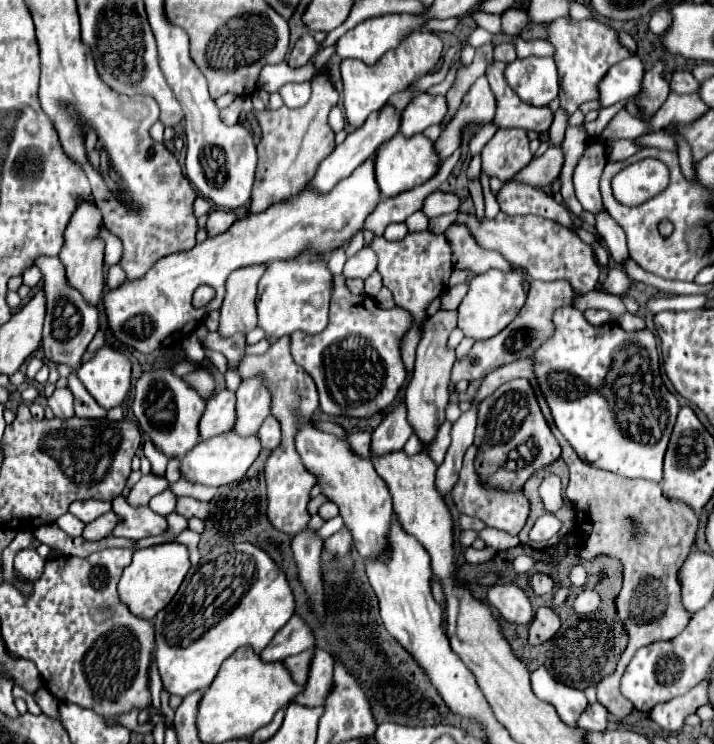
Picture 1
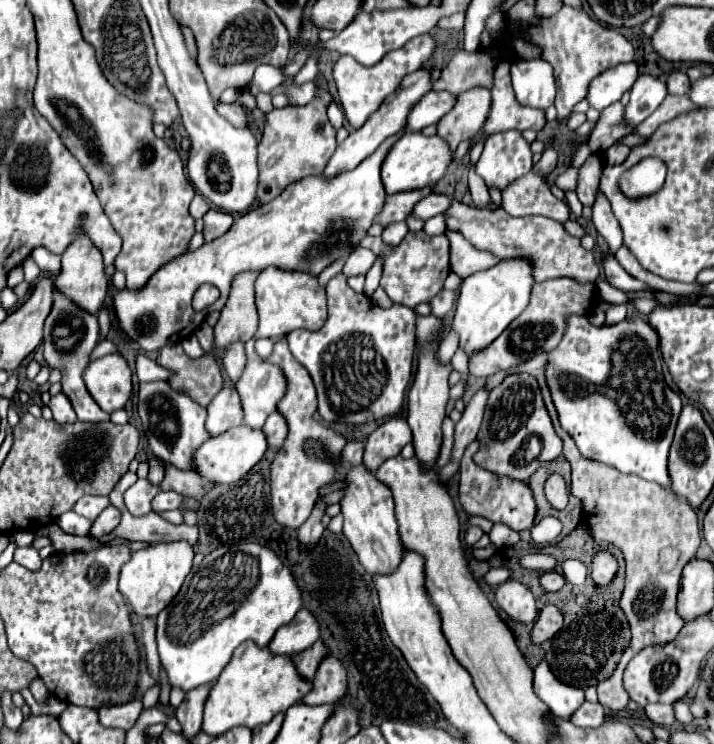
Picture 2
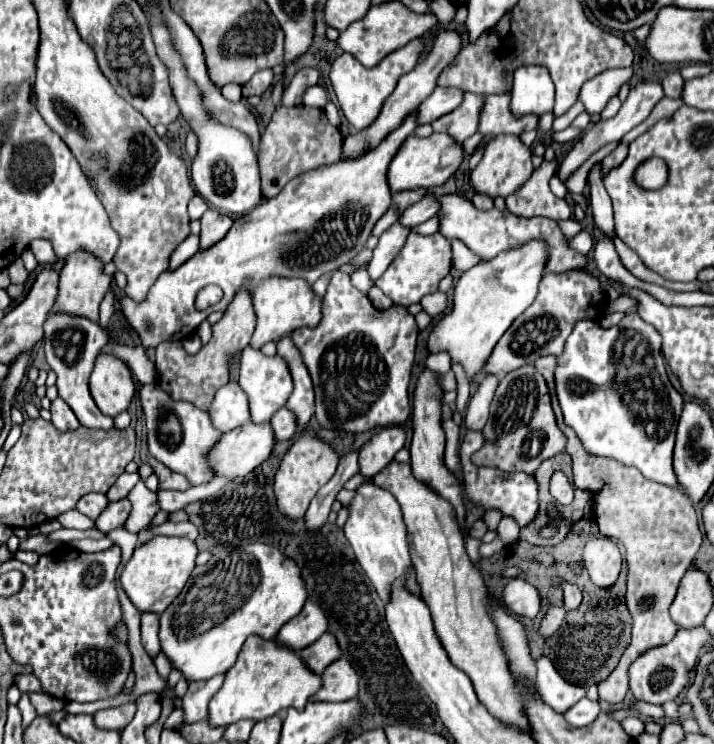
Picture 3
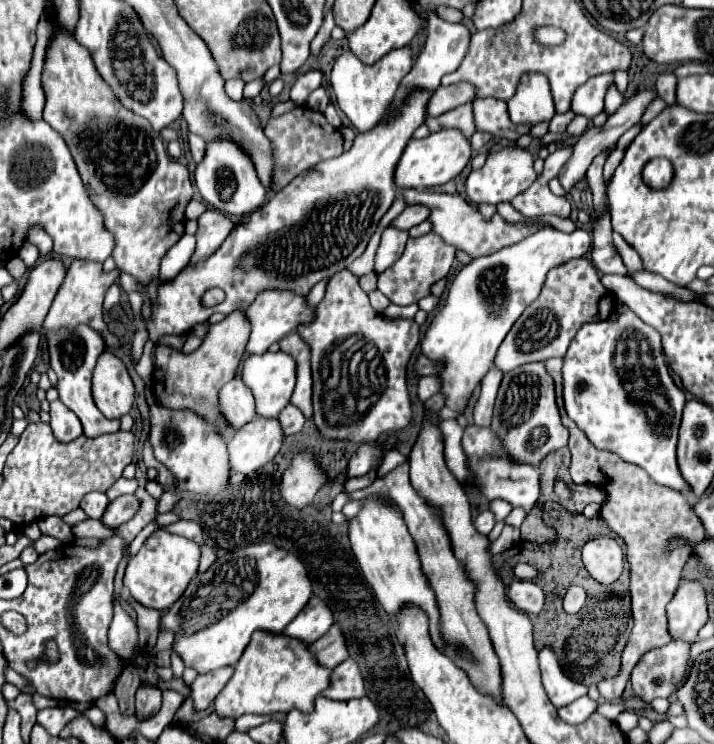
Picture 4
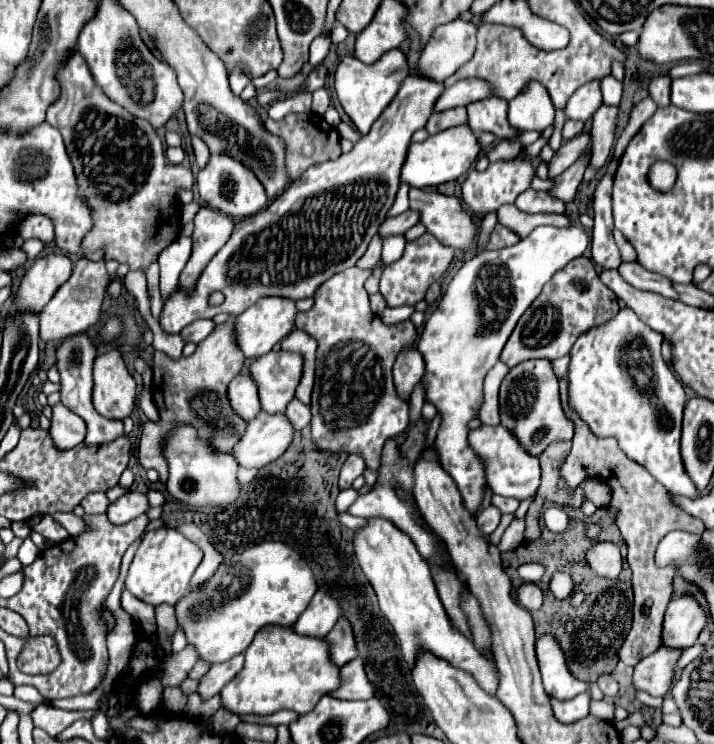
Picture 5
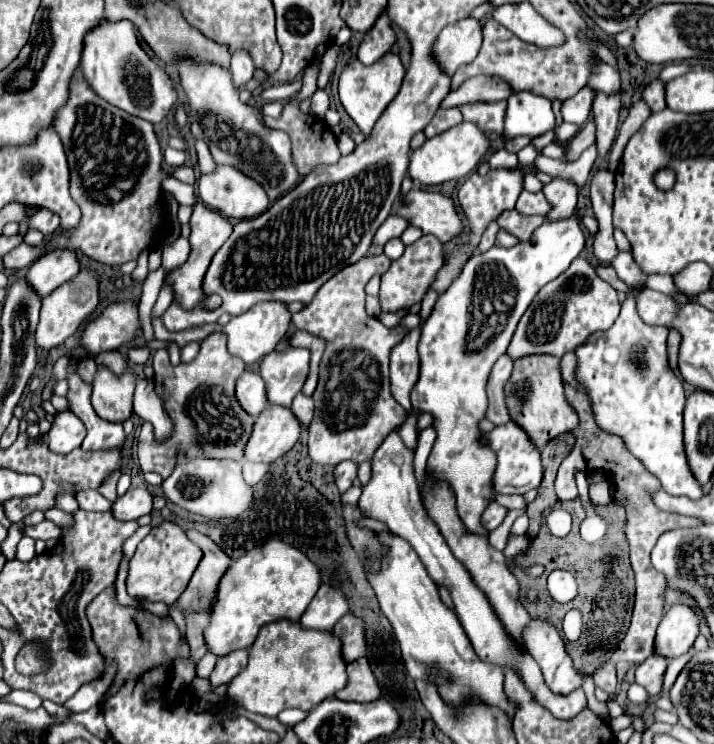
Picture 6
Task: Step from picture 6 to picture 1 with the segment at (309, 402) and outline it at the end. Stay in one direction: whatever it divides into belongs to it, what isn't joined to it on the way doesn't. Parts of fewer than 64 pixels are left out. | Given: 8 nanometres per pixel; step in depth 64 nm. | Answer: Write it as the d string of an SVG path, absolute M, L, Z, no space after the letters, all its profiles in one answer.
M268 416L264 420L264 424L260 426L260 430L258 430L258 438L262 440L262 446L274 450L280 444L280 436L282 436L280 422L274 416Z

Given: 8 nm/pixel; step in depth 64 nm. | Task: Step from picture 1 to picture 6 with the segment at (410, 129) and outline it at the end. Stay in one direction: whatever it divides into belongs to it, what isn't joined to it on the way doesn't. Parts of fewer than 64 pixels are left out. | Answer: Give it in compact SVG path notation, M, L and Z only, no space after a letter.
M474 76L466 80L458 90L452 90L444 102L442 108L456 108L470 102L496 102L496 100L508 100L512 96L512 86L504 84L498 76Z

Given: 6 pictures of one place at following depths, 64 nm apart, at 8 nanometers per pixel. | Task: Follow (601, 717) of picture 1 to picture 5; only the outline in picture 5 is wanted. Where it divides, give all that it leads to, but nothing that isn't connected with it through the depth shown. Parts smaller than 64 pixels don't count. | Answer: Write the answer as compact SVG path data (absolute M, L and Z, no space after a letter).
M586 692L574 696L572 700L556 700L556 698L550 698L554 716L560 722L576 722L576 720L588 716L588 702L590 702L590 698L588 698Z

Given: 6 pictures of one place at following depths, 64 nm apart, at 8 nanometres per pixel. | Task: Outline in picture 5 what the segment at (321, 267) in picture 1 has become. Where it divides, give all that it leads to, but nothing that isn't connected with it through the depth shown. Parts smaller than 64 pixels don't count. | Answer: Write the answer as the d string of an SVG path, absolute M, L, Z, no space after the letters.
M260 298L254 306L250 306L246 312L236 316L234 320L234 342L236 346L244 352L248 360L260 358L268 354L274 344L284 340L292 328L294 328L294 316L296 316L296 306L288 298Z

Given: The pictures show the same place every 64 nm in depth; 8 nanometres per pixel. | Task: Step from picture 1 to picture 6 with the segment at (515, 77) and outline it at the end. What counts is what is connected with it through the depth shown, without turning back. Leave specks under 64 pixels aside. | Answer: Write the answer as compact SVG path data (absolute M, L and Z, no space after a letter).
M516 92L508 98L508 110L504 118L504 140L514 140L518 136L542 136L554 130L556 116L552 112L552 102L544 96L534 96L530 92Z

